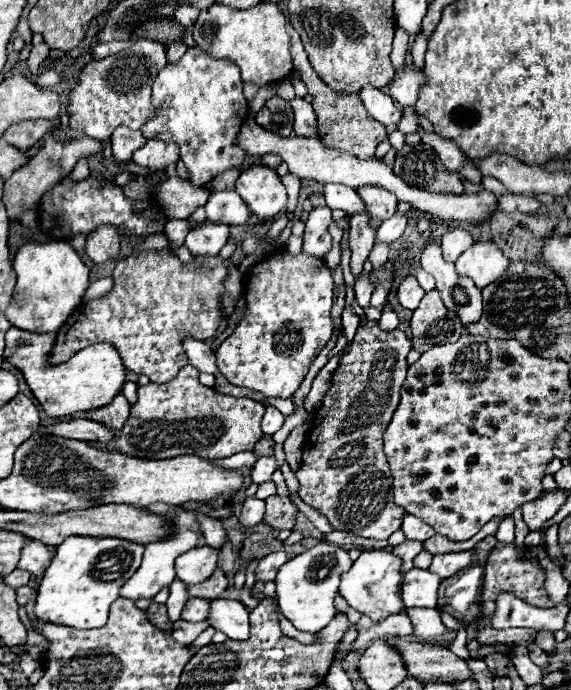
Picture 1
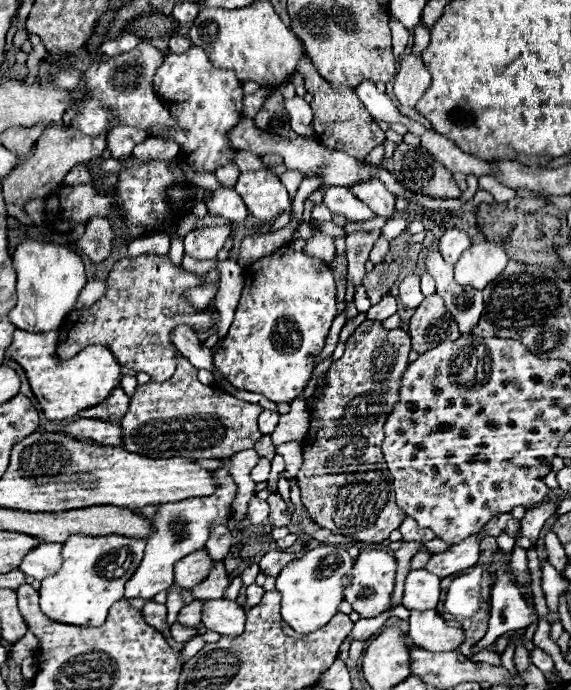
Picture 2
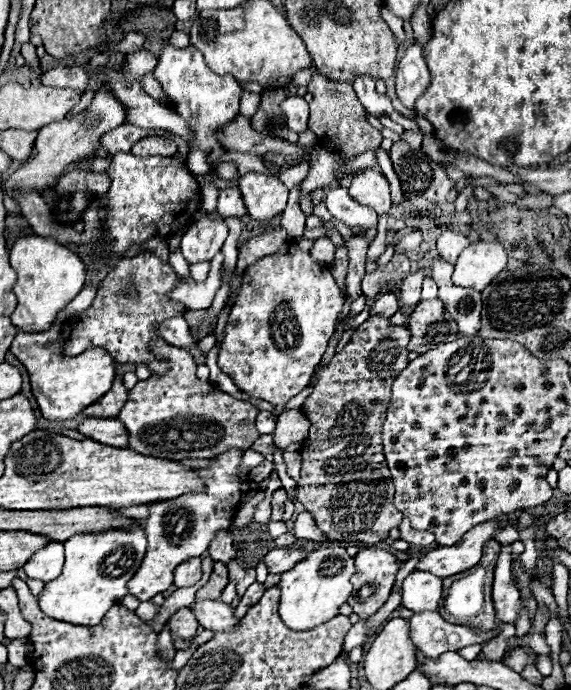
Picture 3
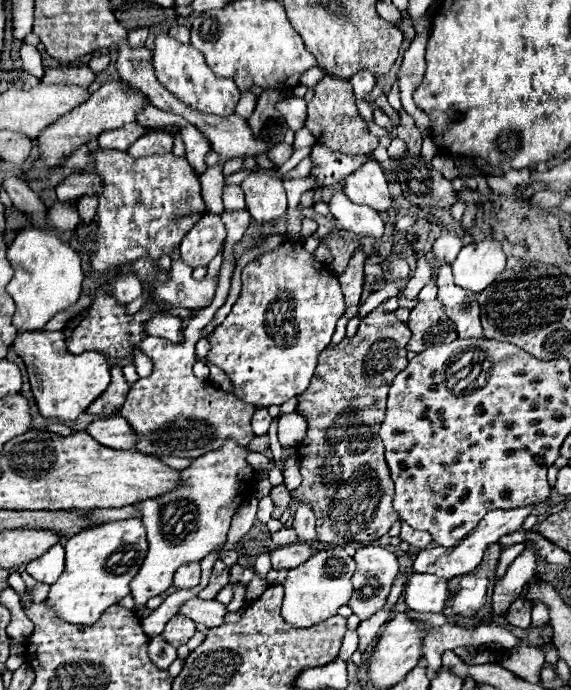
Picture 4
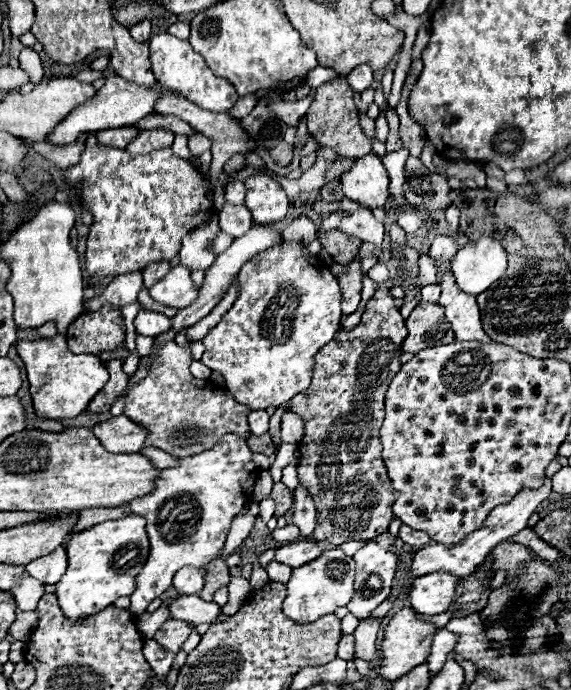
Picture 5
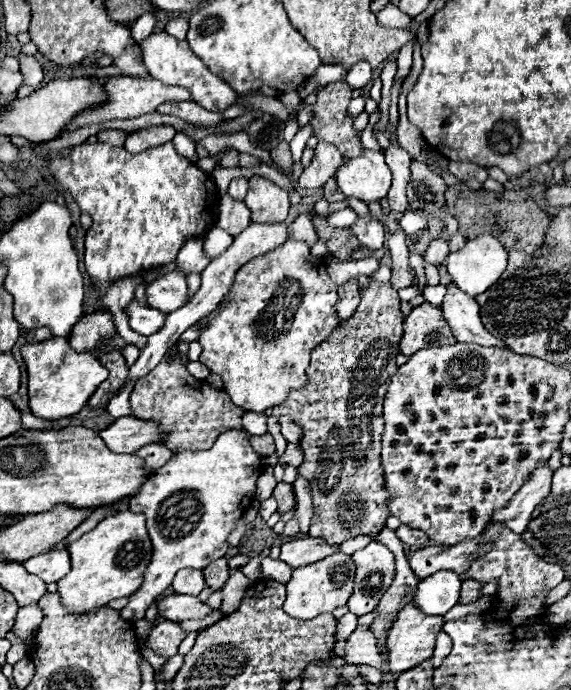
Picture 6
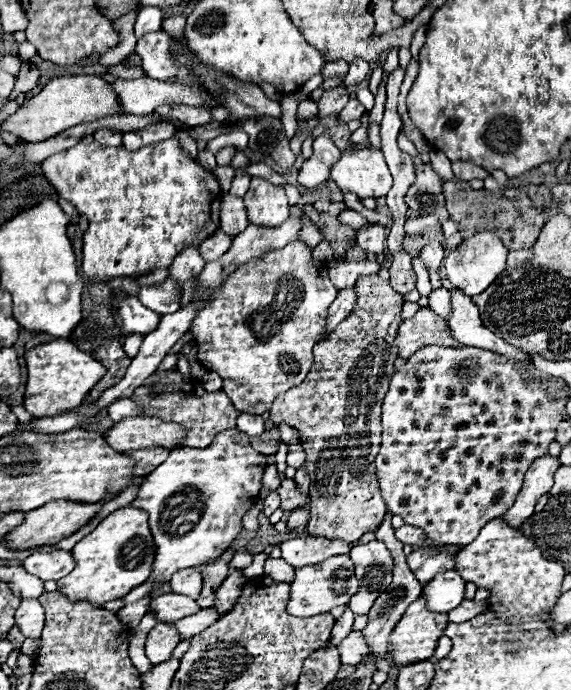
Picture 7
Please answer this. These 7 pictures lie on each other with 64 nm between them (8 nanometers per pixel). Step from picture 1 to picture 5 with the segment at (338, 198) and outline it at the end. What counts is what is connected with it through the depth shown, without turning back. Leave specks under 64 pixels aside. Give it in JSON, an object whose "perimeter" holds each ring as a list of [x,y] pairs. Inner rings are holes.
{"perimeter":[[[342,198],[338,202],[338,210],[342,212],[342,222],[340,222],[340,230],[360,238],[362,242],[370,242],[380,246],[382,238],[384,238],[384,224],[382,220],[378,220],[370,208],[360,206],[356,202],[350,202],[348,198]]]}

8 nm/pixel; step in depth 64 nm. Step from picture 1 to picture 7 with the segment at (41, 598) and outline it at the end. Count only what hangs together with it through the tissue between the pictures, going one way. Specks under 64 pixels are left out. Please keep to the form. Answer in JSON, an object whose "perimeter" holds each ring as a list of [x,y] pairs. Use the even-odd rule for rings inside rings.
{"perimeter":[[[126,506],[106,516],[88,536],[74,546],[74,570],[58,580],[58,592],[70,602],[90,602],[100,608],[104,602],[126,596],[130,590],[148,580],[152,572],[156,546],[148,528],[148,514],[144,510]]]}

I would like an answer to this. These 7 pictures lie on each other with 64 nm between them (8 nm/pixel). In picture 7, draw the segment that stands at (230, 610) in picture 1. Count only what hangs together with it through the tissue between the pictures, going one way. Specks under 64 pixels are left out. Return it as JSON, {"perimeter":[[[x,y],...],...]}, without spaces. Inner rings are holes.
{"perimeter":[[[172,592],[172,594],[154,596],[150,606],[148,606],[148,610],[154,612],[154,616],[160,622],[176,622],[180,618],[198,614],[202,608],[196,604],[196,600],[186,598],[184,594],[174,594]]]}

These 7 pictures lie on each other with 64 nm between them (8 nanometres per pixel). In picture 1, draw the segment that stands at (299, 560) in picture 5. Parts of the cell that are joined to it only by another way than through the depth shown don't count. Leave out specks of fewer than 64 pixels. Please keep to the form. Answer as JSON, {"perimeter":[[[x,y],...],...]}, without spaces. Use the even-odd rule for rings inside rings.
{"perimeter":[[[272,552],[268,556],[264,556],[260,562],[258,562],[258,568],[256,568],[256,580],[262,580],[262,582],[268,582],[268,580],[274,580],[280,566],[284,562],[288,562],[290,558],[284,554],[284,552]]]}

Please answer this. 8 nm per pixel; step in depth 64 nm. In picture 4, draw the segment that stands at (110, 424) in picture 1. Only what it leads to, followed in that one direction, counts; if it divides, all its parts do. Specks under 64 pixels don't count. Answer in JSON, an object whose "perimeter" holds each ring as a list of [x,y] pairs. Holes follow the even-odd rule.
{"perimeter":[[[114,366],[112,368],[112,382],[110,382],[108,390],[88,406],[86,414],[106,414],[106,416],[114,414],[116,410],[122,408],[122,402],[126,400],[126,394],[128,394],[128,388],[130,386],[126,384],[122,370],[118,366]]]}

